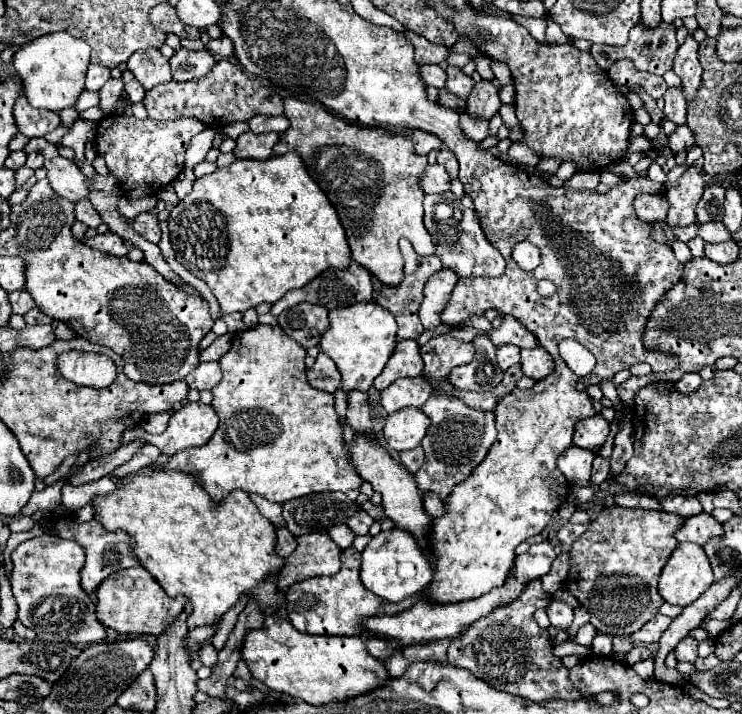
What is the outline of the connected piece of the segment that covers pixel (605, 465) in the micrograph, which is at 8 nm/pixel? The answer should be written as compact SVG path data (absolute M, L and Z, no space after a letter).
M597 455L593 461L593 475L591 475L591 485L601 485L609 477L609 461L607 457Z

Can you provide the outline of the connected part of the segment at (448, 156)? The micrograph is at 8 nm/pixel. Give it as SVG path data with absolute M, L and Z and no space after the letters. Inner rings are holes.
M443 149L443 151L439 151L437 163L439 163L439 165L443 165L443 167L449 171L451 179L455 179L455 177L457 177L457 171L459 171L459 163L457 163L457 159L455 159L453 151L449 151L449 149Z

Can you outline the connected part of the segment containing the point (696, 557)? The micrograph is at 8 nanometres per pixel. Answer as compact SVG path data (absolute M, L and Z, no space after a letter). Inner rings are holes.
M679 543L661 571L659 595L671 603L685 607L705 593L713 583L713 571L705 551L693 543Z

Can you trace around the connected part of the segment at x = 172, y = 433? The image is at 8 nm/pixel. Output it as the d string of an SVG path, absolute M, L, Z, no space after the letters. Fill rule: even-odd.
M185 403L179 411L171 415L169 427L161 435L149 435L141 427L129 427L121 439L121 445L143 439L161 449L165 457L189 447L205 445L219 425L219 417L211 405L205 403Z

